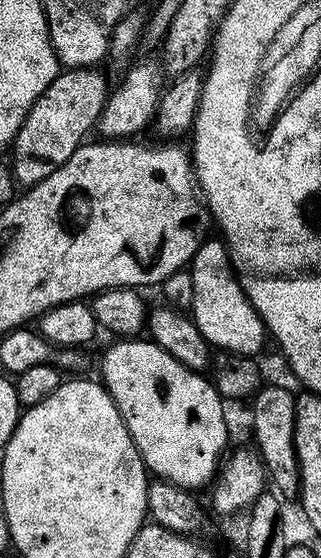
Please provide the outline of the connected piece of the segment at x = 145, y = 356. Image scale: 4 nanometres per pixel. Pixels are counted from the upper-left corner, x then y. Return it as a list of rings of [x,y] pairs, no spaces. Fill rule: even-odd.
[[[120,338],[112,344],[104,352],[104,357],[100,360],[100,372],[103,385],[108,389],[113,401],[116,403],[118,411],[125,420],[126,426],[129,428],[129,434],[132,435],[134,446],[137,447],[141,454],[142,462],[145,464],[147,470],[153,477],[161,480],[167,480],[172,484],[176,484],[182,489],[197,490],[205,484],[211,485],[218,475],[218,469],[221,467],[222,461],[225,459],[226,451],[224,447],[229,447],[230,441],[226,430],[225,419],[223,414],[226,411],[226,401],[221,396],[216,385],[212,383],[207,375],[191,372],[186,366],[182,366],[182,362],[178,362],[166,350],[162,350],[155,342],[148,338]]]

